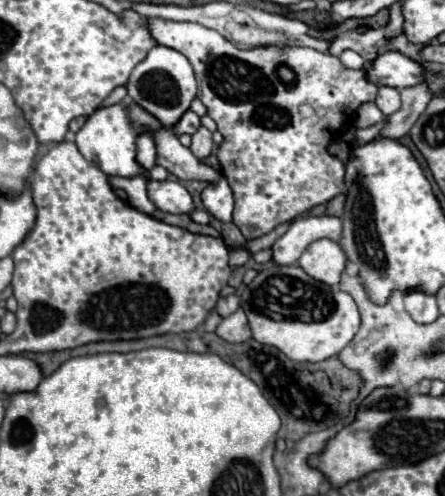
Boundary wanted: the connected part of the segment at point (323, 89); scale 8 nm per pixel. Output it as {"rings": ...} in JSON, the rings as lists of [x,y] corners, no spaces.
{"rings":[[[148,19],[148,23],[158,45],[180,51],[194,67],[198,99],[208,107],[208,115],[216,121],[218,131],[224,137],[218,147],[218,161],[234,191],[234,223],[246,241],[270,233],[276,225],[290,221],[316,205],[328,203],[346,189],[344,163],[328,153],[328,143],[334,133],[352,123],[354,113],[362,103],[376,99],[378,87],[366,79],[364,69],[346,69],[338,57],[308,47],[270,45],[242,51],[218,31],[198,23],[164,19]]]}

